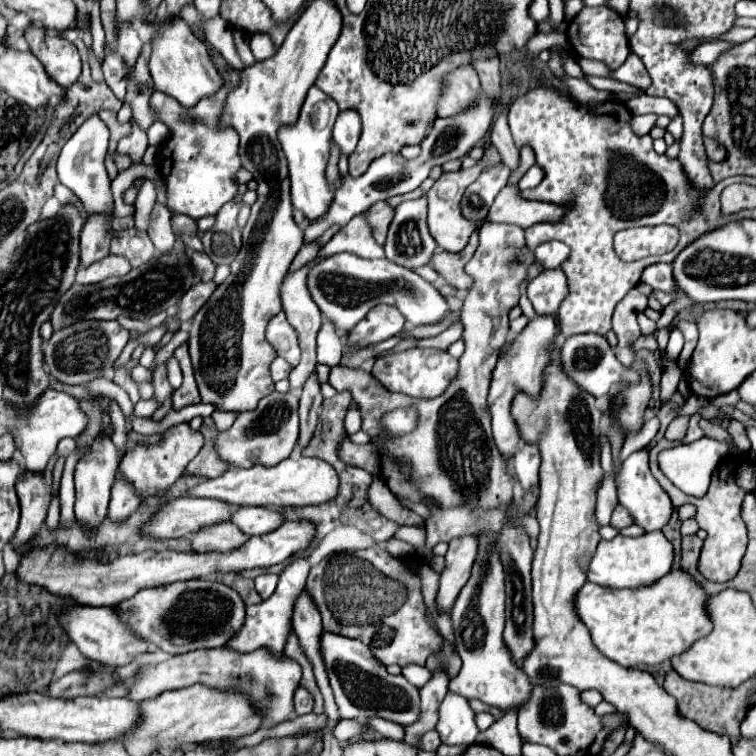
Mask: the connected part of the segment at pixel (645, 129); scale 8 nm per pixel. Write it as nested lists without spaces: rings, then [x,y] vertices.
[[[644,114],[644,116],[632,116],[632,130],[636,134],[648,134],[656,122],[654,114]]]

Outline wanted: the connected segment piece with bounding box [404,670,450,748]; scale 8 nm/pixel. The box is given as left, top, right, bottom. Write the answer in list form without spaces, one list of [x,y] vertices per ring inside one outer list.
[[[446,670],[432,672],[432,678],[420,688],[422,716],[420,716],[420,720],[416,724],[404,726],[404,730],[406,730],[404,742],[408,742],[408,744],[418,748],[418,738],[424,732],[434,728],[434,724],[438,722],[438,704],[444,700],[444,696],[448,692],[448,684],[450,684],[450,678],[448,678]]]

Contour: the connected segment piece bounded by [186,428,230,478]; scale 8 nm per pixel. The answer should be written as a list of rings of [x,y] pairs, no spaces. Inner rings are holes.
[[[202,428],[202,432],[204,432],[206,442],[204,442],[202,450],[198,452],[198,456],[188,464],[186,472],[188,474],[200,474],[200,476],[206,476],[206,478],[214,478],[214,476],[220,476],[222,472],[230,470],[230,466],[228,464],[222,464],[218,460],[218,454],[214,452],[212,438],[216,436],[216,430],[214,428],[210,428],[210,430],[204,430]]]

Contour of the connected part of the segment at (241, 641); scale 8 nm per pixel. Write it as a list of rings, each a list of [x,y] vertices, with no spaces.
[[[294,556],[286,564],[284,572],[280,574],[276,592],[268,600],[262,600],[260,604],[246,606],[246,622],[244,622],[244,626],[226,642],[224,648],[236,650],[236,652],[252,652],[252,650],[258,650],[258,648],[268,648],[274,656],[284,656],[284,646],[286,646],[288,634],[292,632],[294,602],[302,594],[308,572],[310,572],[310,560],[304,558],[304,556]]]

